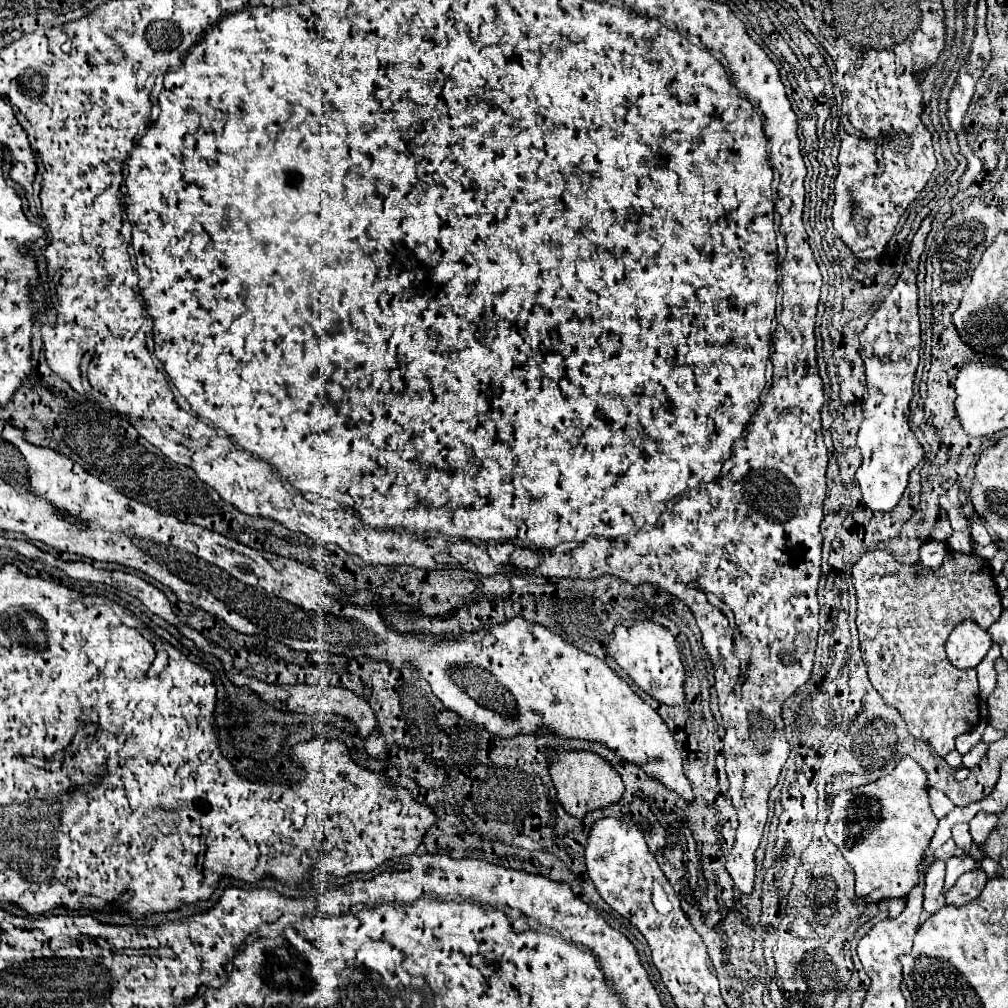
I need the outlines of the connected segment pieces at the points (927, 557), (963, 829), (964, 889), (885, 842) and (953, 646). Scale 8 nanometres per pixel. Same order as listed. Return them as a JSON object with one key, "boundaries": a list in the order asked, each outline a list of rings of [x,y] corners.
{"boundaries":[[[[929,540],[919,550],[919,562],[925,568],[937,568],[943,562],[945,554],[947,554],[947,544],[945,542]]],[[[955,824],[953,826],[953,840],[957,848],[961,848],[965,854],[969,854],[969,848],[973,844],[973,838],[969,834],[969,824]]],[[[979,868],[963,874],[955,882],[955,886],[945,892],[945,904],[949,904],[949,906],[963,906],[963,904],[975,900],[975,896],[979,896],[981,890],[985,888],[985,882],[987,882],[987,876]]],[[[903,756],[889,776],[855,790],[839,792],[825,824],[827,838],[841,850],[855,872],[855,894],[865,902],[903,898],[919,882],[919,860],[929,846],[937,818],[927,798],[925,770]]],[[[973,620],[961,622],[947,640],[947,658],[957,668],[975,668],[991,648],[991,636]]]]}

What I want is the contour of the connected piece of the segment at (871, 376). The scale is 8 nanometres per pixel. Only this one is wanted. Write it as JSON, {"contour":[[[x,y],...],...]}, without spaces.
{"contour":[[[929,218],[923,220],[921,228],[913,236],[897,284],[859,334],[867,400],[863,402],[863,422],[857,436],[857,446],[863,454],[863,462],[857,470],[857,482],[861,486],[865,504],[879,512],[889,512],[897,506],[903,490],[907,488],[909,472],[923,458],[923,448],[917,438],[913,438],[909,426],[909,400],[913,396],[913,378],[919,363],[918,286],[915,278],[919,256],[925,250],[929,224]]]}

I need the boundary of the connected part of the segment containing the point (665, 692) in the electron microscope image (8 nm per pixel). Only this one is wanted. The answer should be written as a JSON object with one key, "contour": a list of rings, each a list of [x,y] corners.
{"contour":[[[637,620],[631,626],[617,624],[613,628],[613,638],[607,646],[607,652],[611,658],[615,658],[619,668],[623,668],[633,678],[633,682],[657,702],[667,706],[685,704],[685,668],[677,650],[677,642],[665,626],[651,620]]]}

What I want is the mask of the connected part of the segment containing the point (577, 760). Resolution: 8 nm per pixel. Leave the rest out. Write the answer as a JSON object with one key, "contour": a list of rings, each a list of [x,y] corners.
{"contour":[[[561,752],[561,754],[549,754],[549,768],[551,778],[557,788],[557,800],[565,808],[567,814],[575,818],[585,818],[589,812],[607,808],[621,800],[621,794],[625,790],[621,776],[613,770],[611,764],[607,764],[601,756],[593,752]]]}

